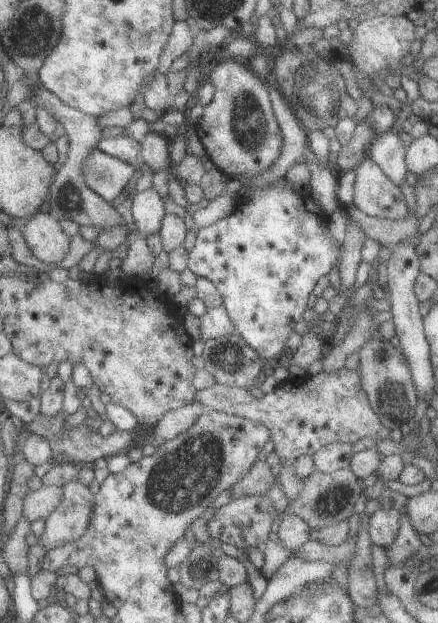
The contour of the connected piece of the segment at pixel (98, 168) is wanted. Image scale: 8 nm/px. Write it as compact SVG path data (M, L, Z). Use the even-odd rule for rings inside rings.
M96 147L82 159L84 184L106 202L117 200L137 165L111 157Z

